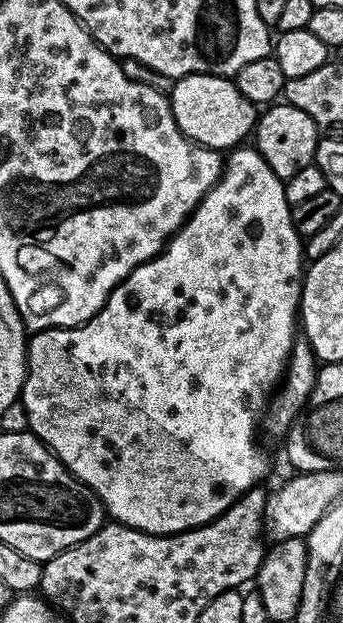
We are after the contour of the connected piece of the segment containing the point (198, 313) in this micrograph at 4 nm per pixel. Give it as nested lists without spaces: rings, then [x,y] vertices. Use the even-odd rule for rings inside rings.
[[[239,146],[225,157],[222,176],[214,183],[212,190],[204,194],[196,210],[182,223],[181,228],[167,240],[166,247],[157,256],[128,273],[88,323],[78,324],[75,328],[49,328],[29,337],[26,381],[22,384],[20,397],[28,414],[29,431],[49,446],[55,458],[81,484],[87,484],[102,499],[107,517],[113,523],[148,534],[171,536],[212,522],[246,491],[263,483],[270,460],[265,450],[254,444],[254,412],[250,408],[261,409],[271,393],[279,387],[296,339],[294,328],[296,332],[304,279],[304,240],[292,226],[291,207],[284,181],[272,174],[272,166],[264,162],[258,149]]]

